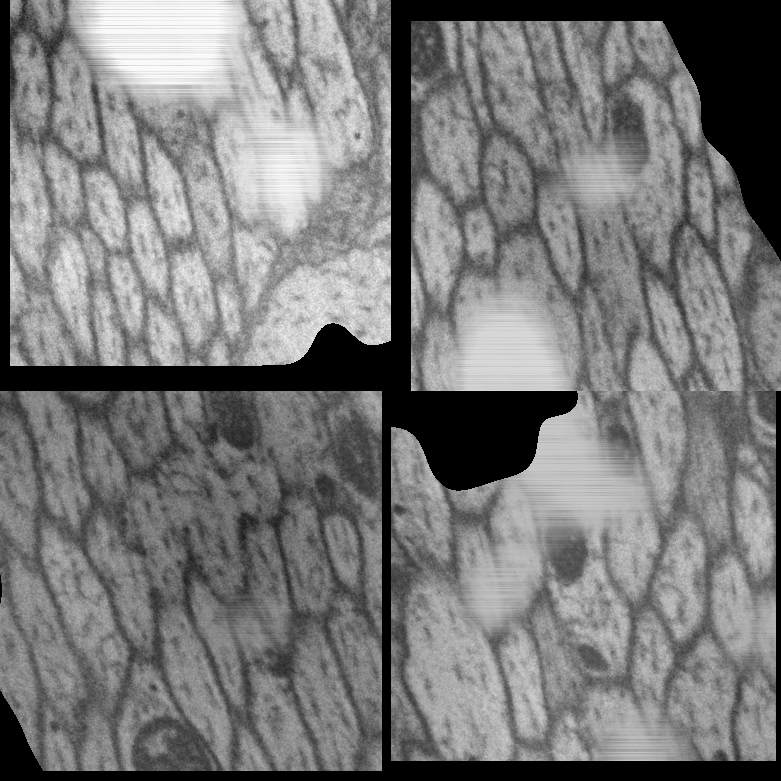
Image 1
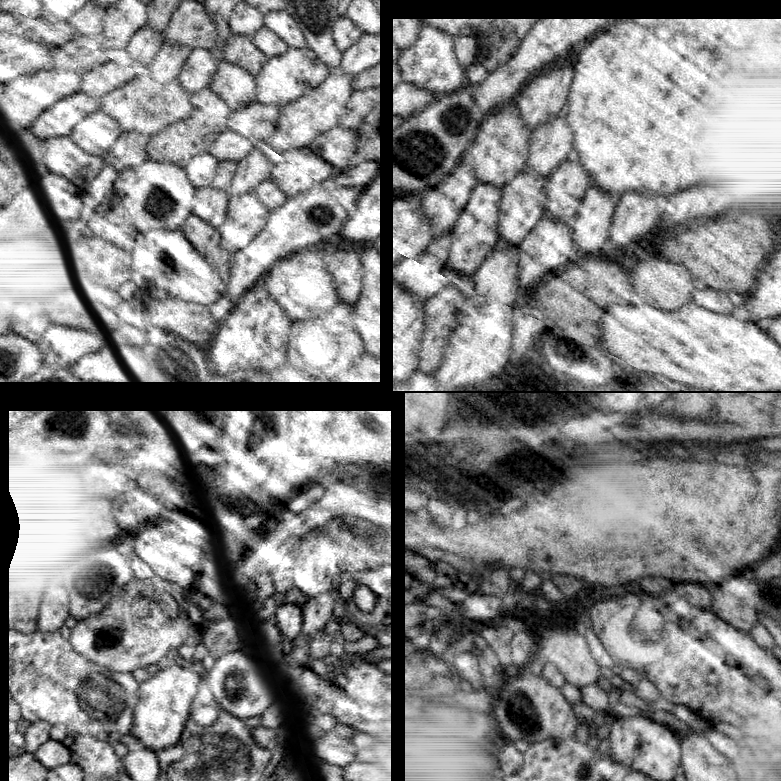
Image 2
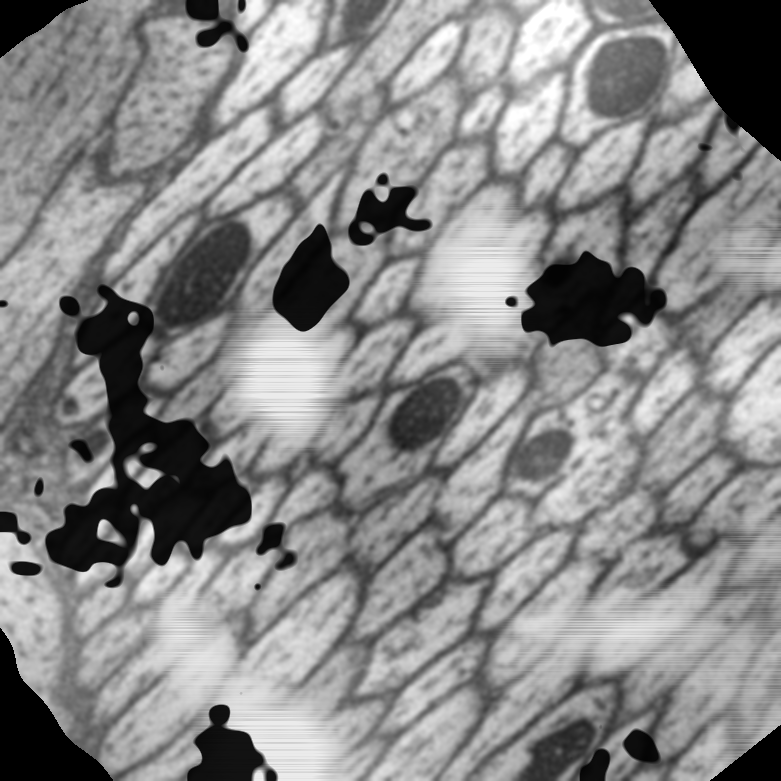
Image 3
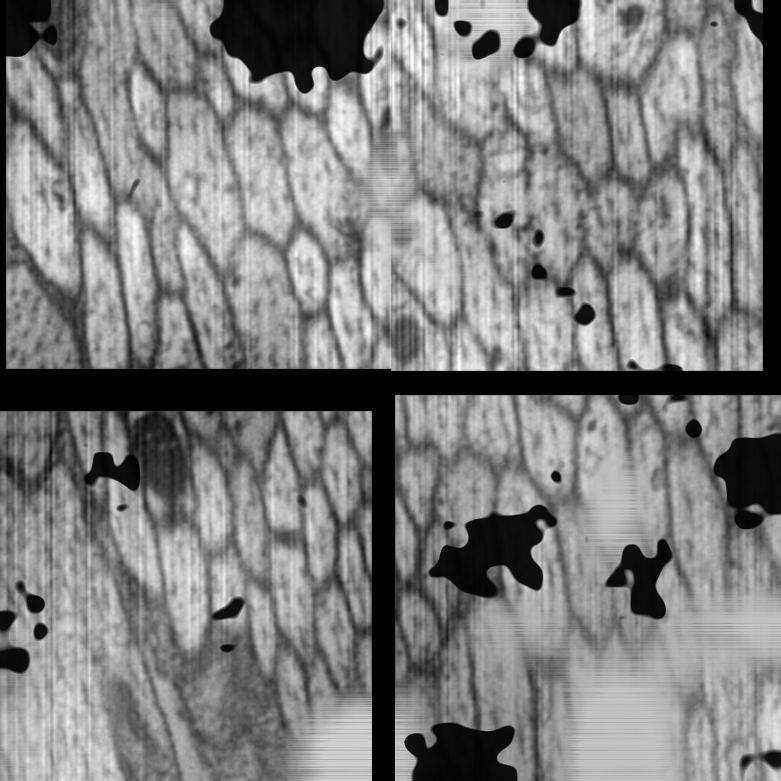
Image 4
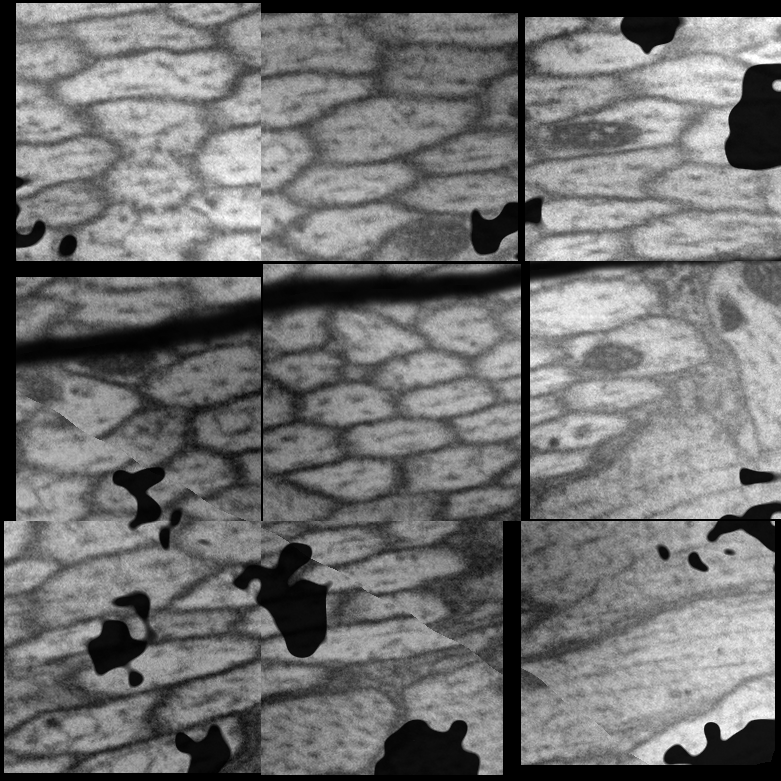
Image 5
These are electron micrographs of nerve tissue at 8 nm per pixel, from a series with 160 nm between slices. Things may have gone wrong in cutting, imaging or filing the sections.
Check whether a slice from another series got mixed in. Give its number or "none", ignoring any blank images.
2

